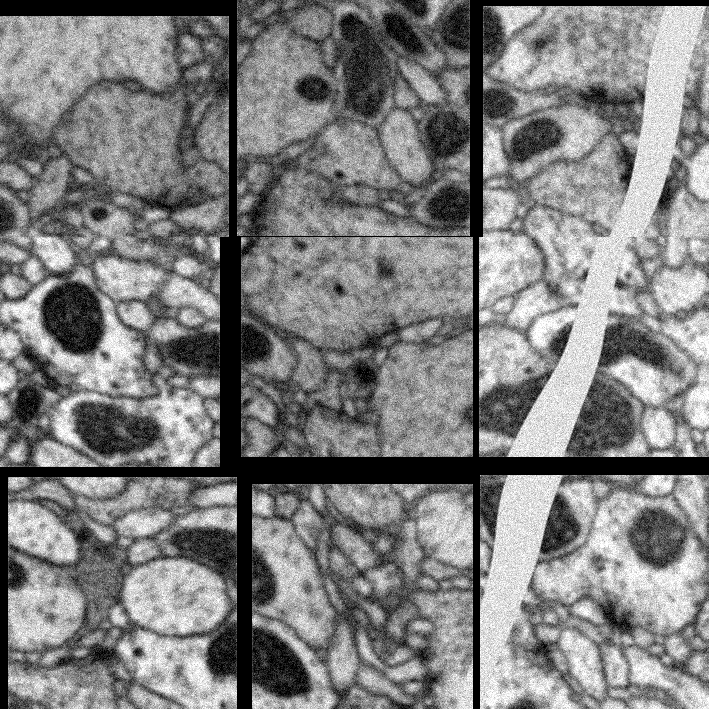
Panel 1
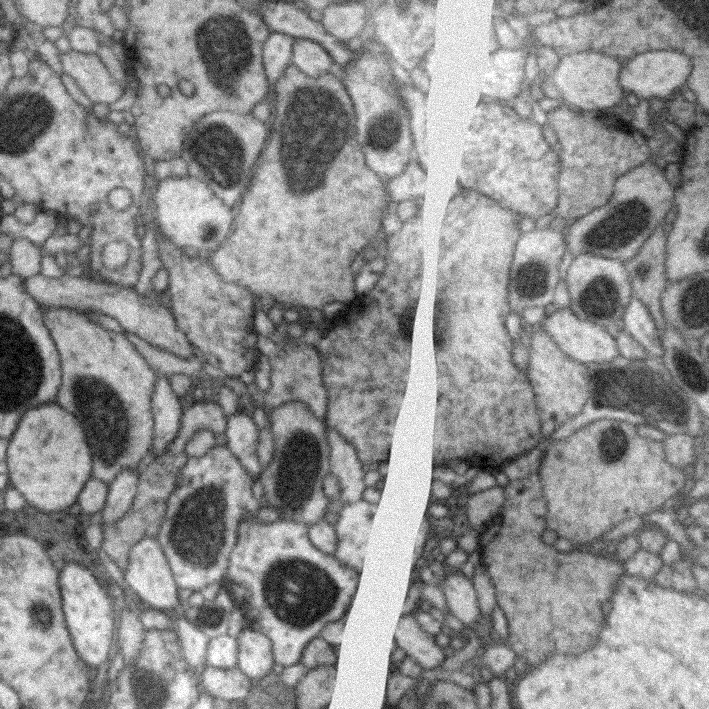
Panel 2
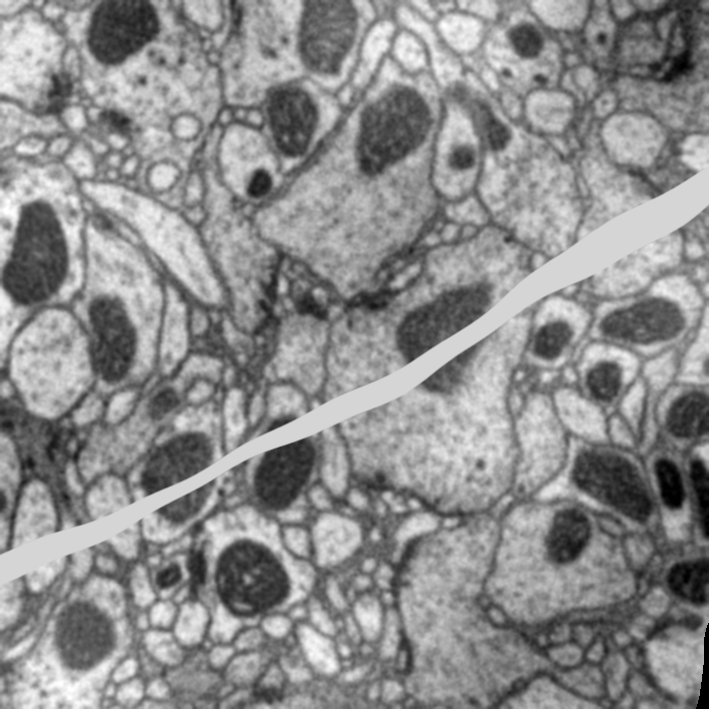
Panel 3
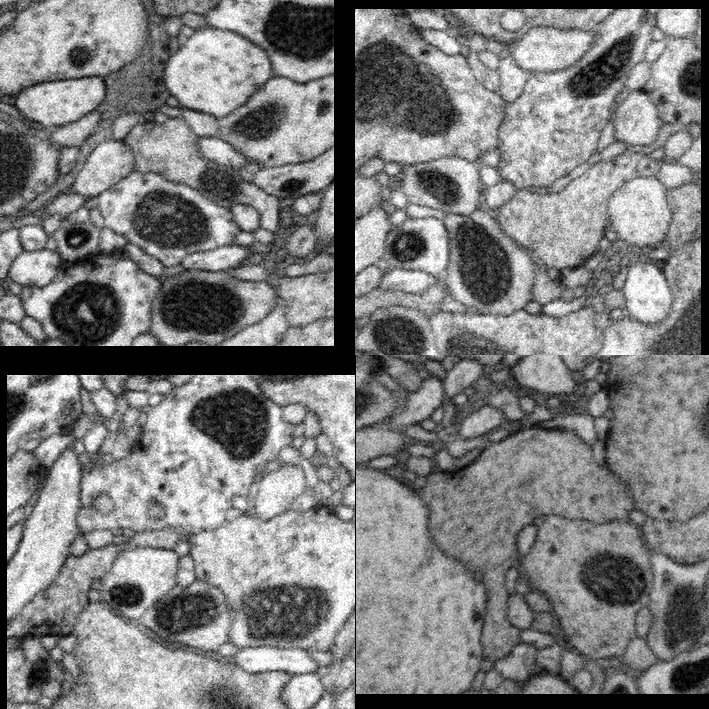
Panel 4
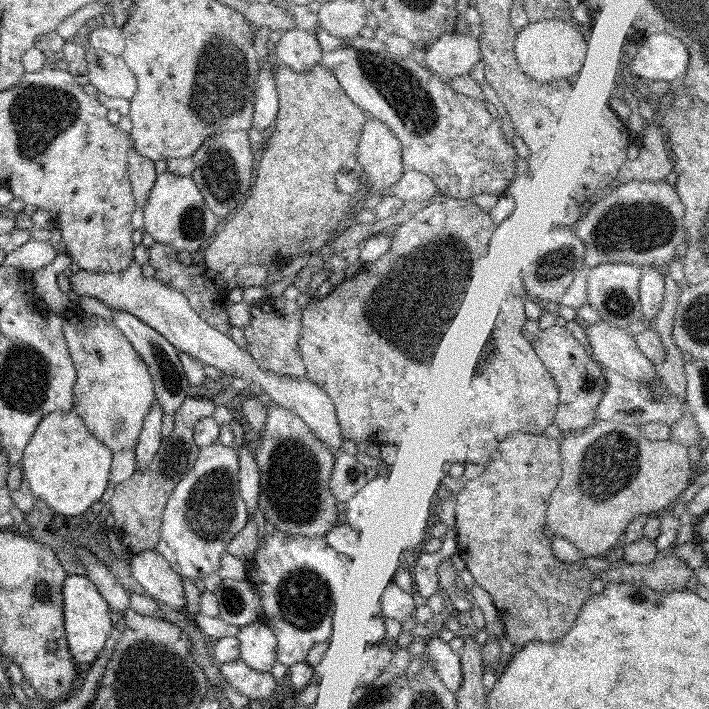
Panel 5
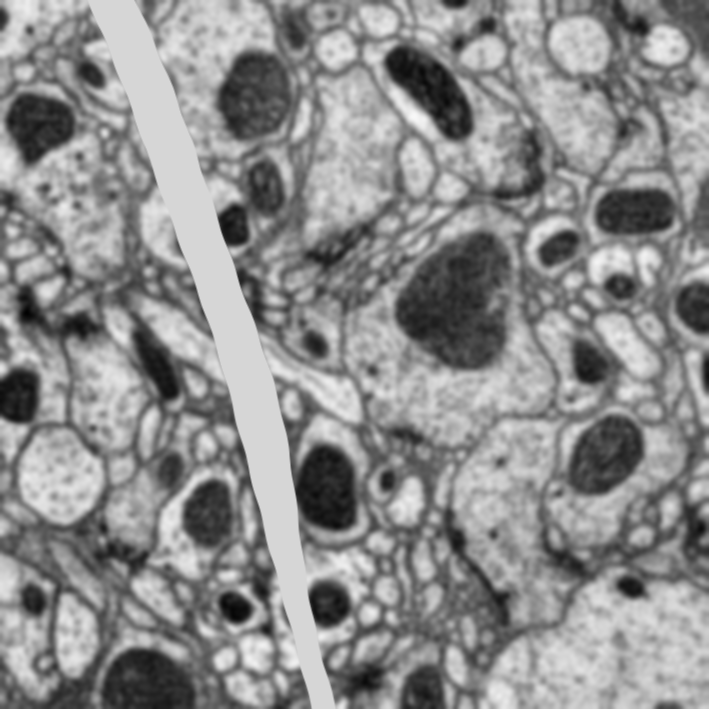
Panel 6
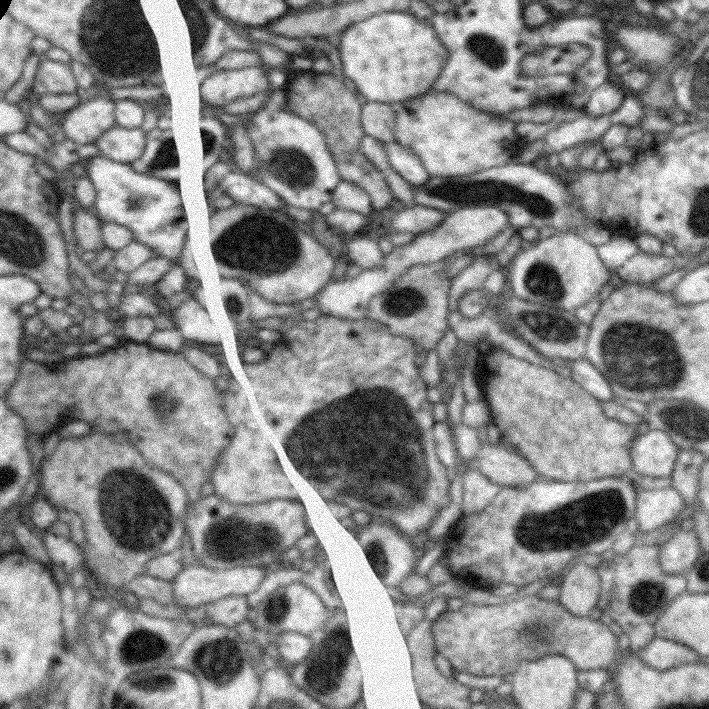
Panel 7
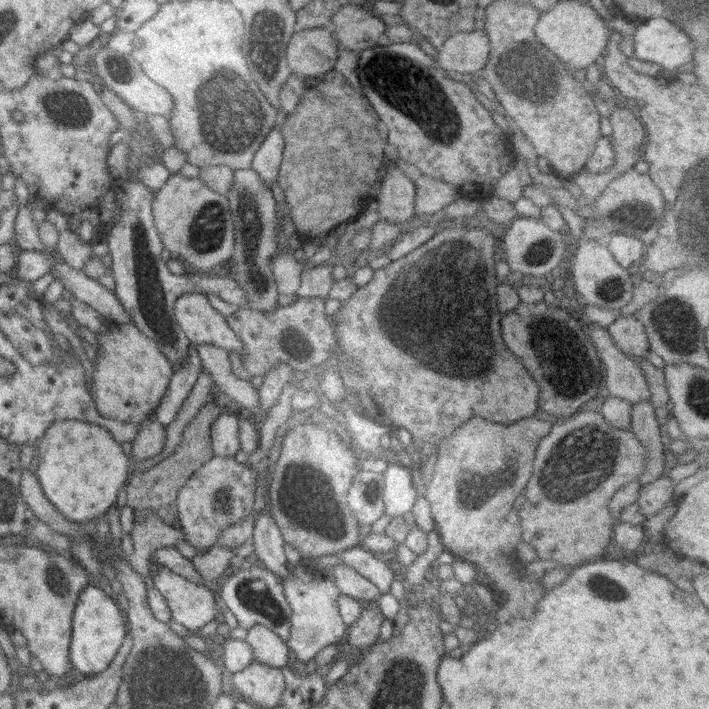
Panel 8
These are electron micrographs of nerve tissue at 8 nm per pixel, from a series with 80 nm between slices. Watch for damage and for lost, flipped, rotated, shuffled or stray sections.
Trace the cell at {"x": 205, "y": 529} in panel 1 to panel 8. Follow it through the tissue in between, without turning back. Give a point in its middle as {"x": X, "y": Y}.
{"x": 131, "y": 376}

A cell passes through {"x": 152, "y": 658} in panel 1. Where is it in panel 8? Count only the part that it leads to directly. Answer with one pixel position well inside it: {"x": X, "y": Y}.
{"x": 19, "y": 408}

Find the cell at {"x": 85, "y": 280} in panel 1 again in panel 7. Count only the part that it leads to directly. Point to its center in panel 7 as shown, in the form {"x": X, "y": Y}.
{"x": 151, "y": 208}

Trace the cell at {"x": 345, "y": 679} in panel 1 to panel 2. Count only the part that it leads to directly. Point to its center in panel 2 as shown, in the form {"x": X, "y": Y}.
{"x": 146, "y": 318}

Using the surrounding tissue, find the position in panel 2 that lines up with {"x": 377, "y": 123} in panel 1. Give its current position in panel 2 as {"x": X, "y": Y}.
{"x": 593, "y": 371}

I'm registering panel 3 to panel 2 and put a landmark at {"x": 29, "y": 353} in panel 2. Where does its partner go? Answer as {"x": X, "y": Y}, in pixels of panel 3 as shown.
{"x": 58, "y": 246}

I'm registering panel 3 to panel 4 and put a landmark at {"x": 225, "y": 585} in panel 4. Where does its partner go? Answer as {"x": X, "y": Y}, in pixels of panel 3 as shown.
{"x": 277, "y": 85}

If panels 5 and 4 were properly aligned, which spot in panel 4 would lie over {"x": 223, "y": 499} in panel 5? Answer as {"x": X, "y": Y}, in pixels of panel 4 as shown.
{"x": 181, "y": 233}

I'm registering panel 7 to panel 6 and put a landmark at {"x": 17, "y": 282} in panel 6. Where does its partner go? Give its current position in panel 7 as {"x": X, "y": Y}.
{"x": 589, "y": 109}

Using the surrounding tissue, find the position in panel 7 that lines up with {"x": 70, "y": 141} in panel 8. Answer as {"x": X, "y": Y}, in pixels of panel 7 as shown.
{"x": 687, "y": 201}

